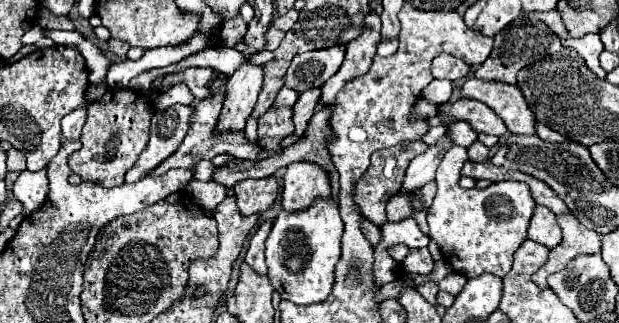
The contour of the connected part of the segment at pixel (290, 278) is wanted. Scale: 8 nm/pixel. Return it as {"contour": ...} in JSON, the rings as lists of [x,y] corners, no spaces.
{"contour":[[[316,200],[310,208],[294,214],[282,210],[274,220],[266,240],[268,278],[278,294],[298,306],[326,300],[334,286],[334,266],[340,258],[340,238],[344,224],[334,200]]]}

